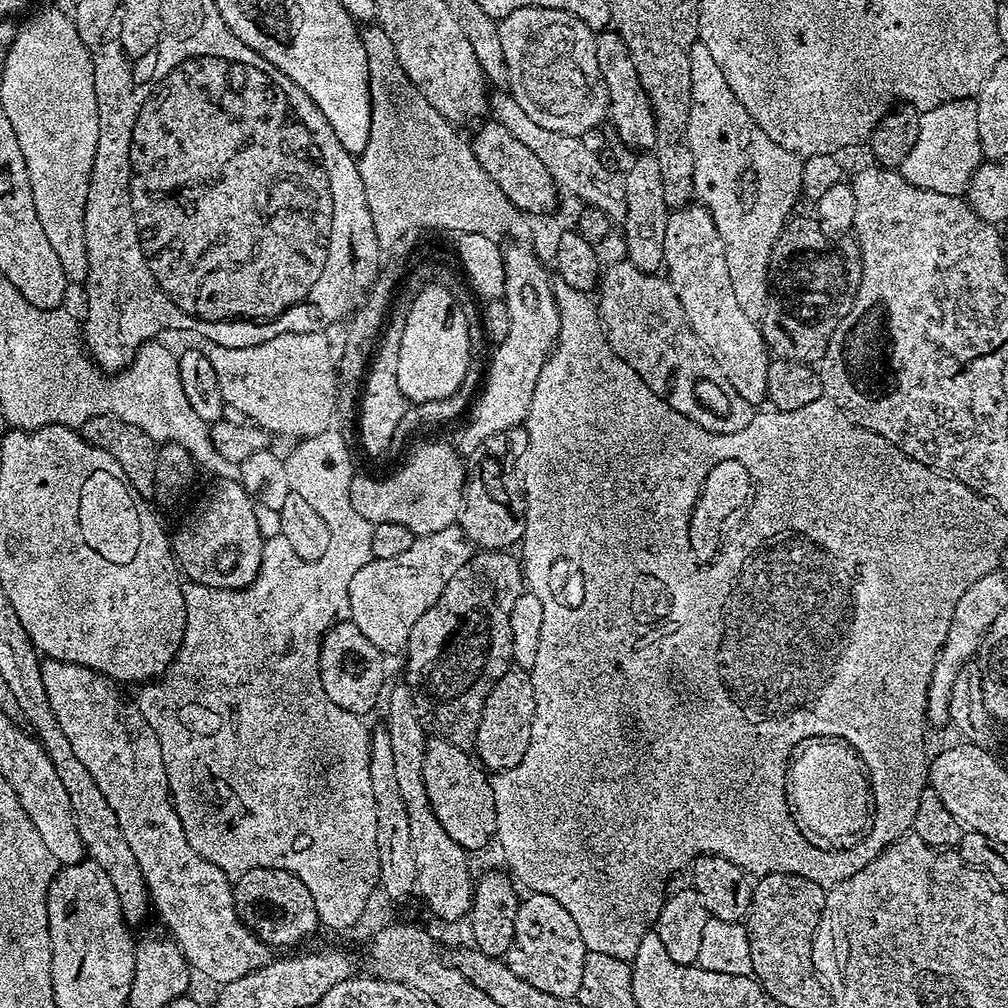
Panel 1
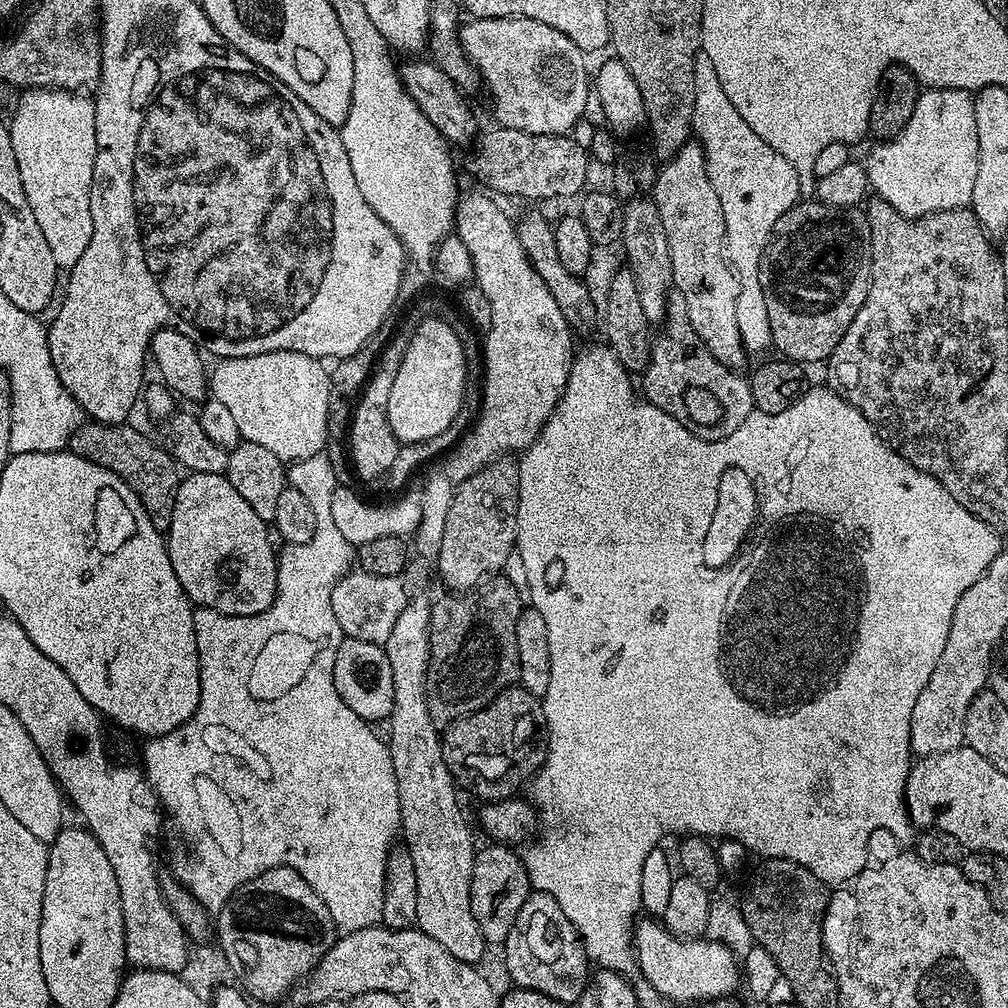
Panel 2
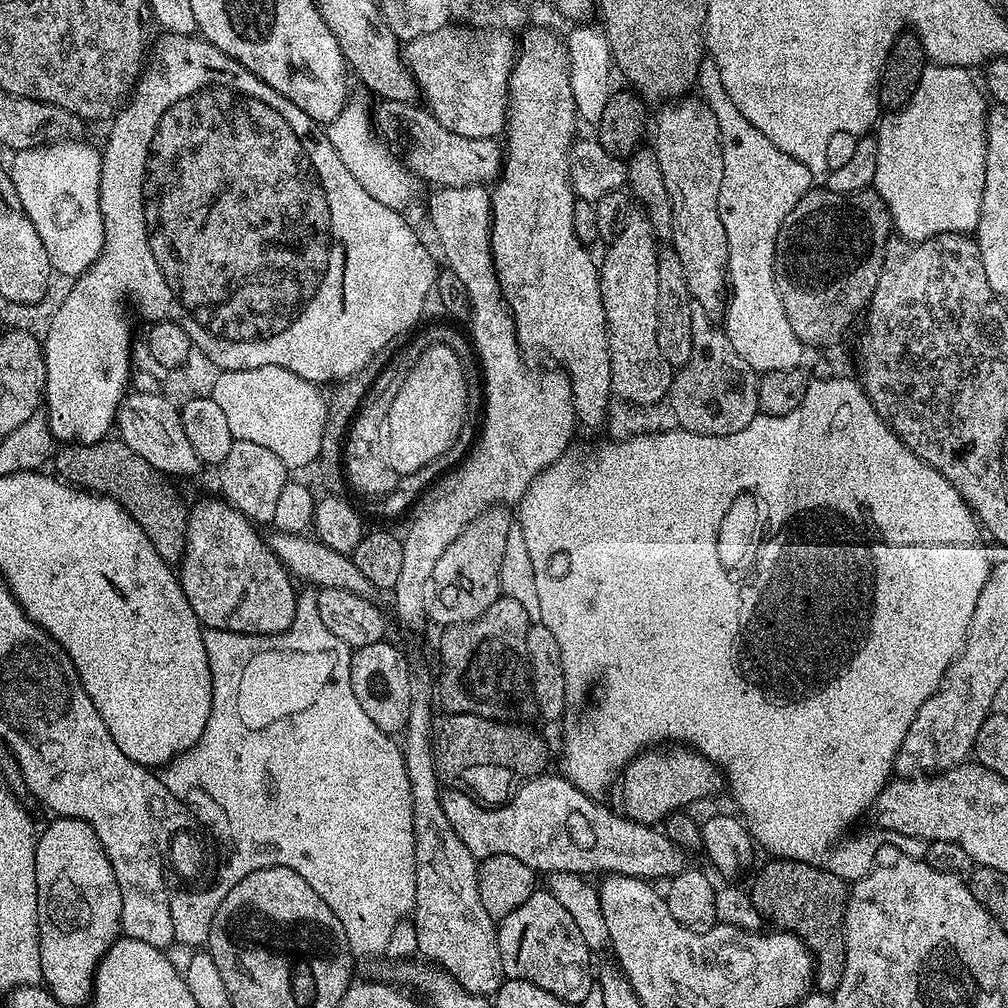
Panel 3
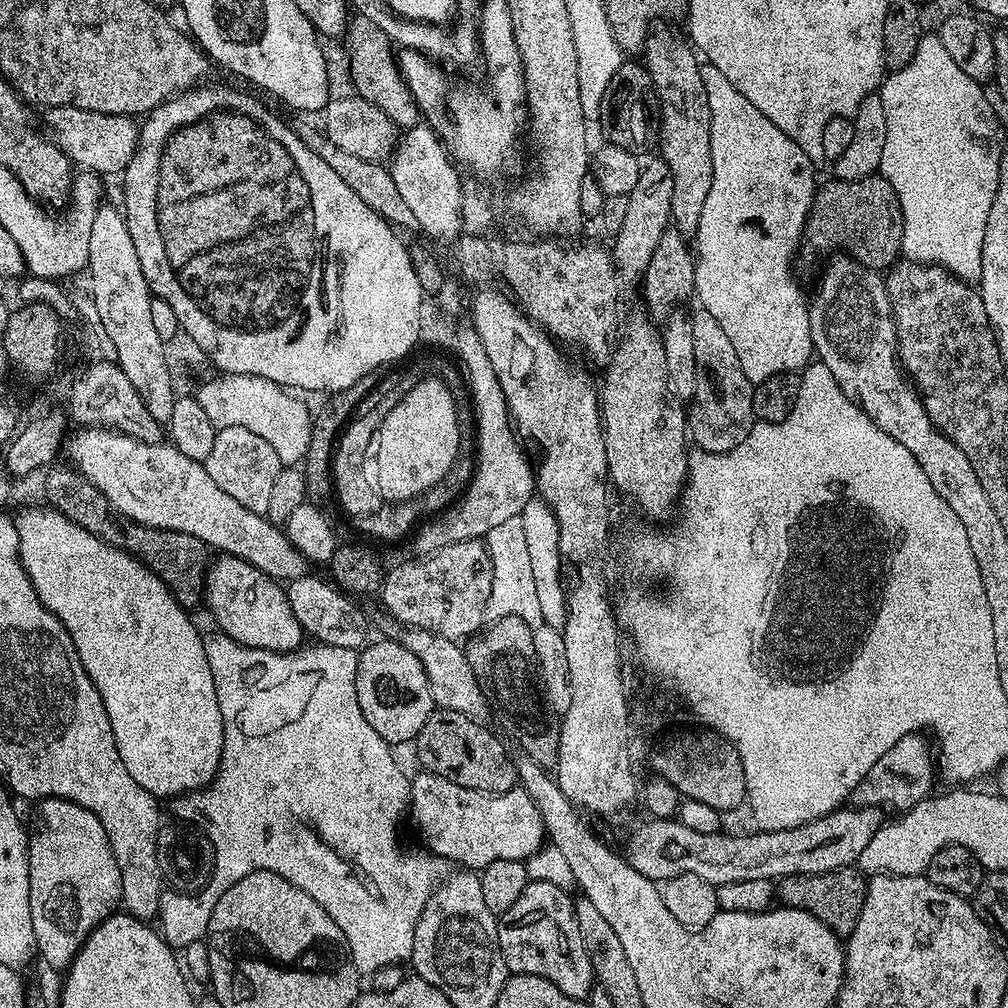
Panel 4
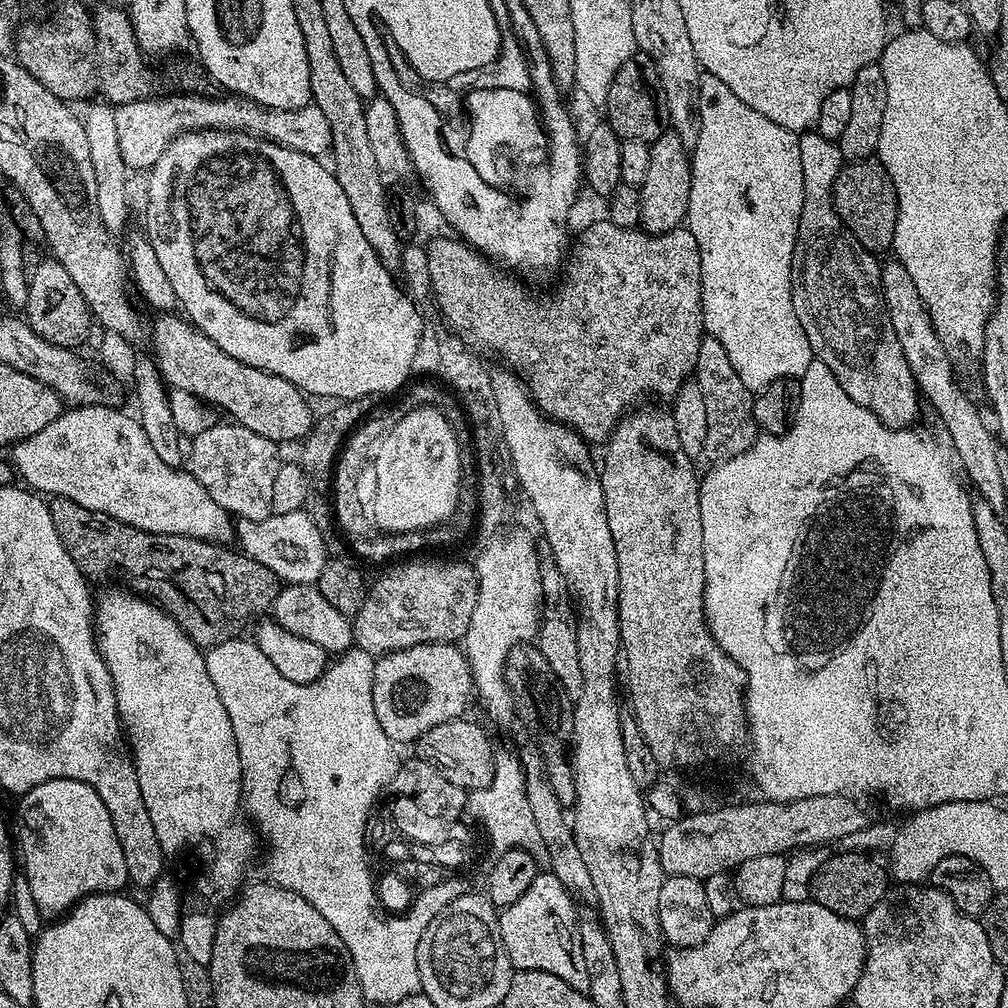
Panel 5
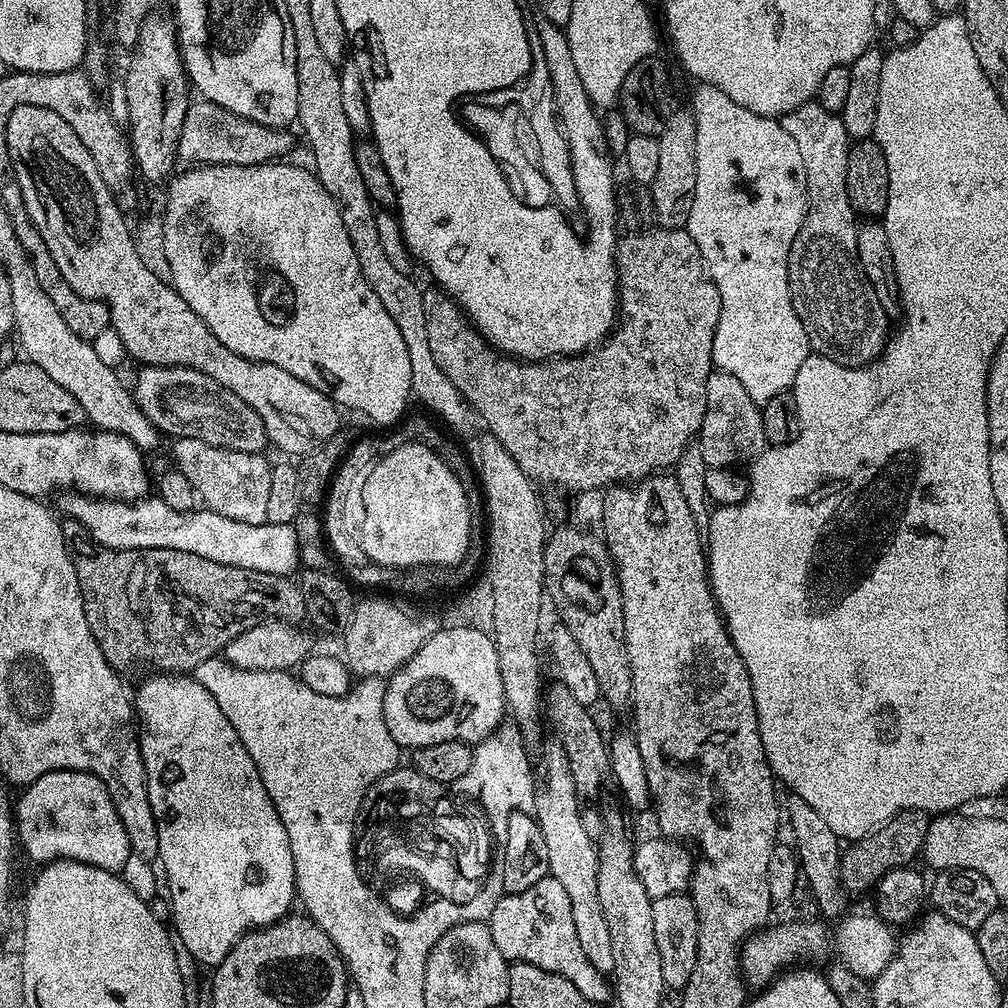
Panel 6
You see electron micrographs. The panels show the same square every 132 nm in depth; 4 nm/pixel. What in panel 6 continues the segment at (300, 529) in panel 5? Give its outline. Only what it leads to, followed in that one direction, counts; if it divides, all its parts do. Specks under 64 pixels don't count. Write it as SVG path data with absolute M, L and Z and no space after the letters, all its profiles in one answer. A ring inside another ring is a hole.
M71 490L65 491L60 498L59 511L64 511L67 519L78 521L102 548L117 552L135 548L182 550L210 562L287 577L291 577L300 564L300 543L292 524L247 524L211 510L179 512L159 498L101 500L98 496L85 496Z

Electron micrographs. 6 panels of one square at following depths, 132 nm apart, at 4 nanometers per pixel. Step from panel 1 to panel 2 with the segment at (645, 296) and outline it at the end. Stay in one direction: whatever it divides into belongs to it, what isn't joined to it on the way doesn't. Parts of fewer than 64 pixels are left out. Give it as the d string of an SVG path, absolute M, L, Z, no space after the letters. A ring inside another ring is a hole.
M681 292L668 293L662 331L661 336L653 339L648 367L642 373L643 399L666 410L669 418L682 422L686 430L704 440L721 440L734 434L754 411L751 383L745 377L743 380L739 371L727 368L710 354L704 340L690 326L690 310L686 310L686 298Z

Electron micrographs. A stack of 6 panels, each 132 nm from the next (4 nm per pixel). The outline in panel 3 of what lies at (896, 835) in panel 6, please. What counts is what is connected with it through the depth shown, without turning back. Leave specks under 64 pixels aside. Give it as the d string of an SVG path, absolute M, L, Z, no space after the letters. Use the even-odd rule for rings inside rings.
M779 858L769 861L750 887L761 921L769 920L773 929L782 932L795 932L812 951L815 987L821 992L835 993L844 969L844 911L848 909L849 885L814 864Z

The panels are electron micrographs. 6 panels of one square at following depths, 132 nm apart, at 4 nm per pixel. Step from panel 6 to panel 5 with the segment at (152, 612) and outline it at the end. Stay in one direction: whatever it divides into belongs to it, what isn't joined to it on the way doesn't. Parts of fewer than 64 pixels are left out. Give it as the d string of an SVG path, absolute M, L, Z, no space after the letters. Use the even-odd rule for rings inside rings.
M65 496L51 497L50 507L54 518L54 530L58 530L62 546L66 546L70 558L74 558L74 562L89 581L95 582L99 576L113 576L116 579L113 581L119 582L125 589L159 604L202 650L237 639L243 633L240 631L248 623L251 625L271 609L277 594L280 593L282 584L276 579L276 575L266 566L262 566L262 562L254 562L254 558L245 556L235 547L210 540L199 540L193 536L143 532L131 528L129 524L124 524L113 516L86 510L86 506L78 506L78 502Z

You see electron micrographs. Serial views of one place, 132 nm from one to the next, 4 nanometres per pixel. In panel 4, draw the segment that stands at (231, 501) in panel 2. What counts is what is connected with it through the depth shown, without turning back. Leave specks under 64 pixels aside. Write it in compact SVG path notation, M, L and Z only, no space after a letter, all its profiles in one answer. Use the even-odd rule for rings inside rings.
M227 554L211 561L208 574L204 578L203 603L208 603L212 620L219 631L224 632L234 642L258 650L271 652L295 652L305 643L304 627L294 618L290 610L288 593L281 581L270 578L258 566L250 566L237 556Z

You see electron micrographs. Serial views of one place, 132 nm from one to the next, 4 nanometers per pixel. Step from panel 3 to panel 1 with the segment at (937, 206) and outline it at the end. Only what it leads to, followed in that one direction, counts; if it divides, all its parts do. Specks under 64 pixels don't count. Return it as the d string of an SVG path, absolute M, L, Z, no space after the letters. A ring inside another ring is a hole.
M951 100L942 106L923 109L919 113L914 146L910 146L910 152L906 154L898 171L906 178L906 182L914 186L934 190L938 194L960 196L981 160L975 103Z

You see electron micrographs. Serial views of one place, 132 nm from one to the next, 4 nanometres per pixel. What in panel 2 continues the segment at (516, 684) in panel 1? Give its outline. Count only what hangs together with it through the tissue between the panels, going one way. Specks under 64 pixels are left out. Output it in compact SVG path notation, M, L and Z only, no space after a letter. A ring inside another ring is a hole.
M519 686L505 688L484 708L455 720L443 729L440 745L448 773L461 789L469 788L474 795L481 796L481 801L484 802L499 802L515 797L516 791L523 784L525 787L543 766L548 753L548 727L541 697L530 694Z

